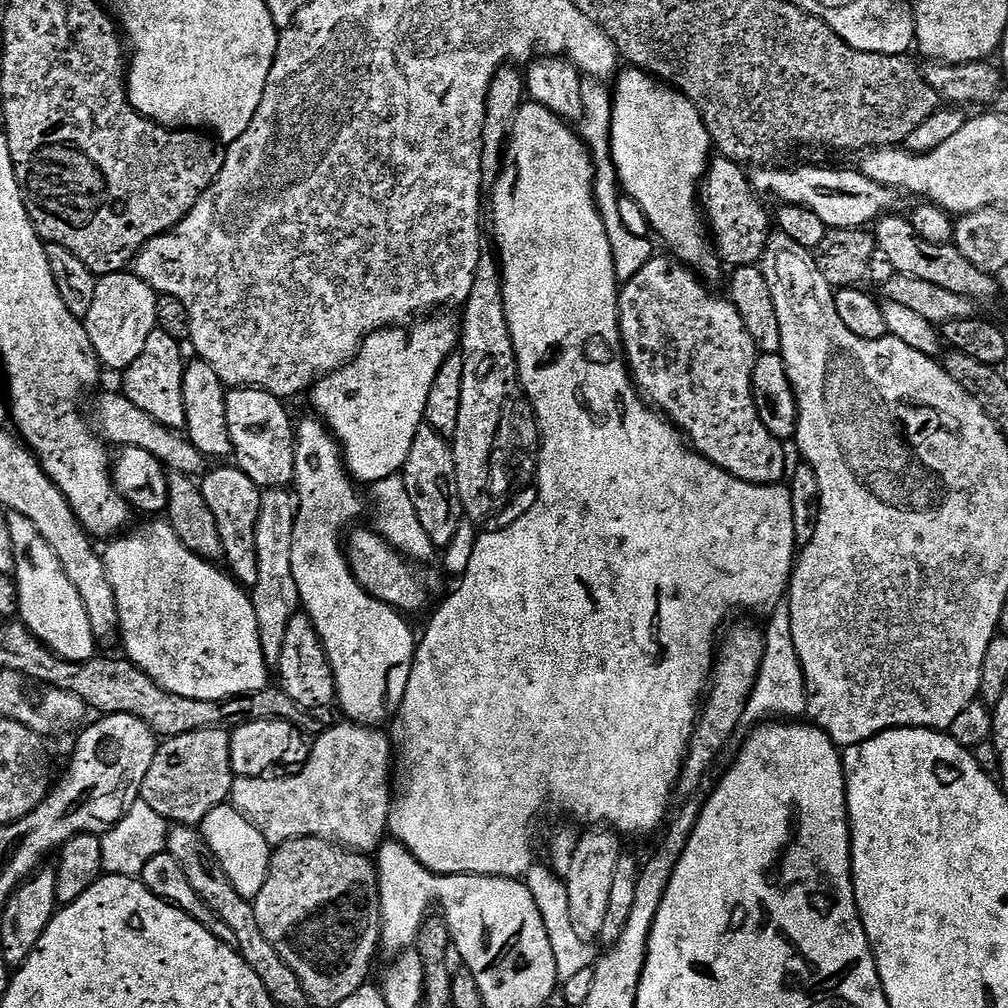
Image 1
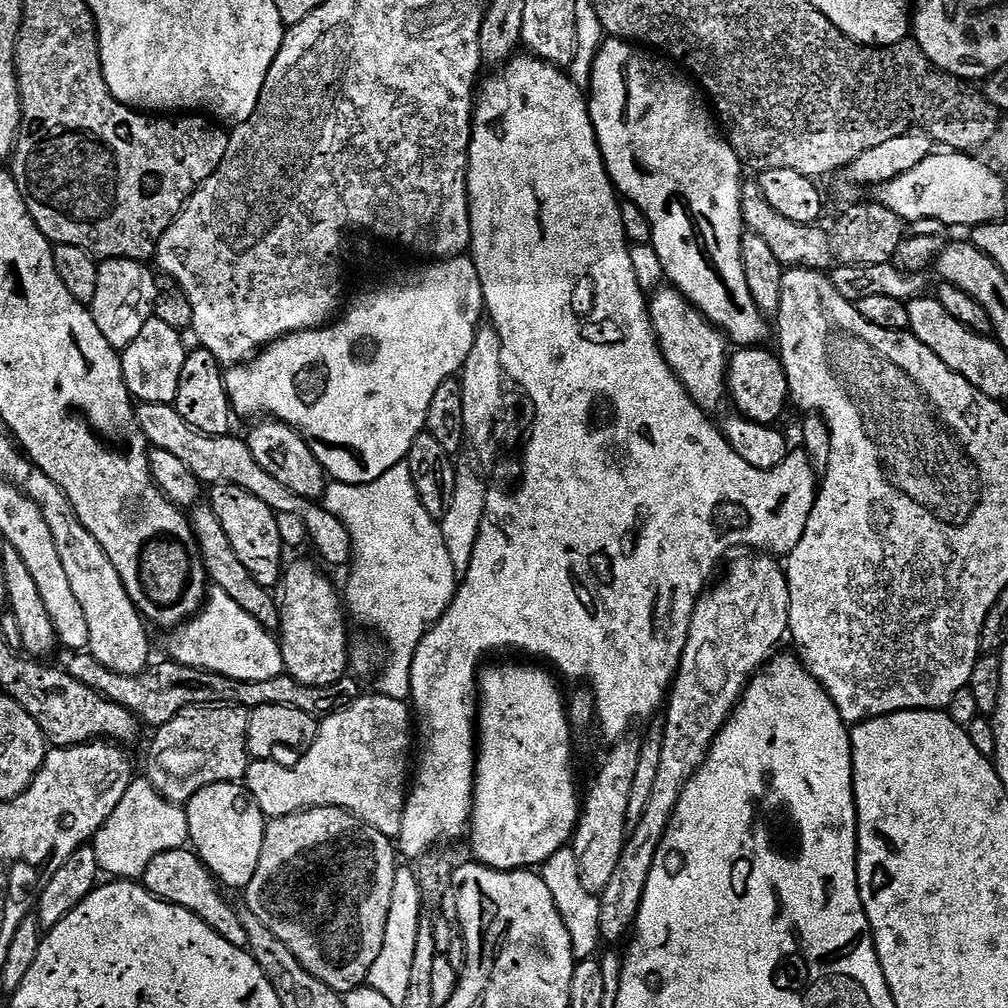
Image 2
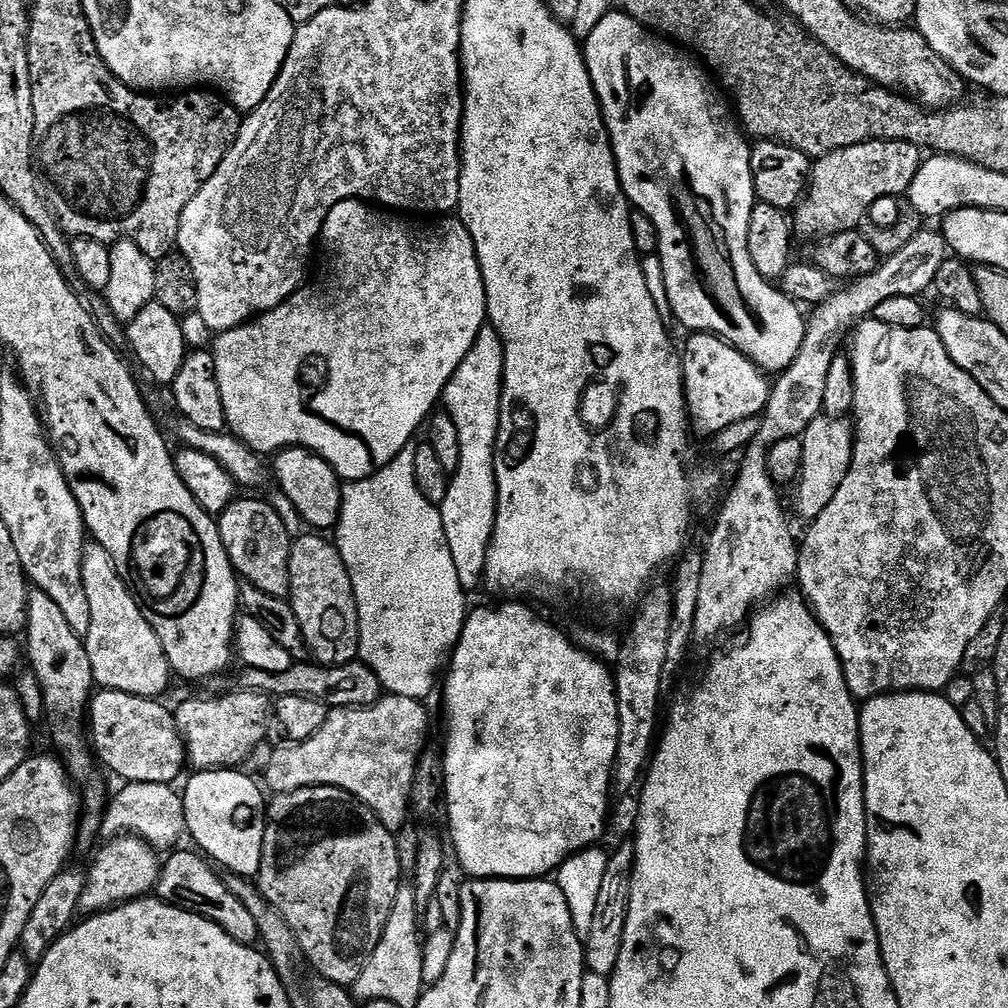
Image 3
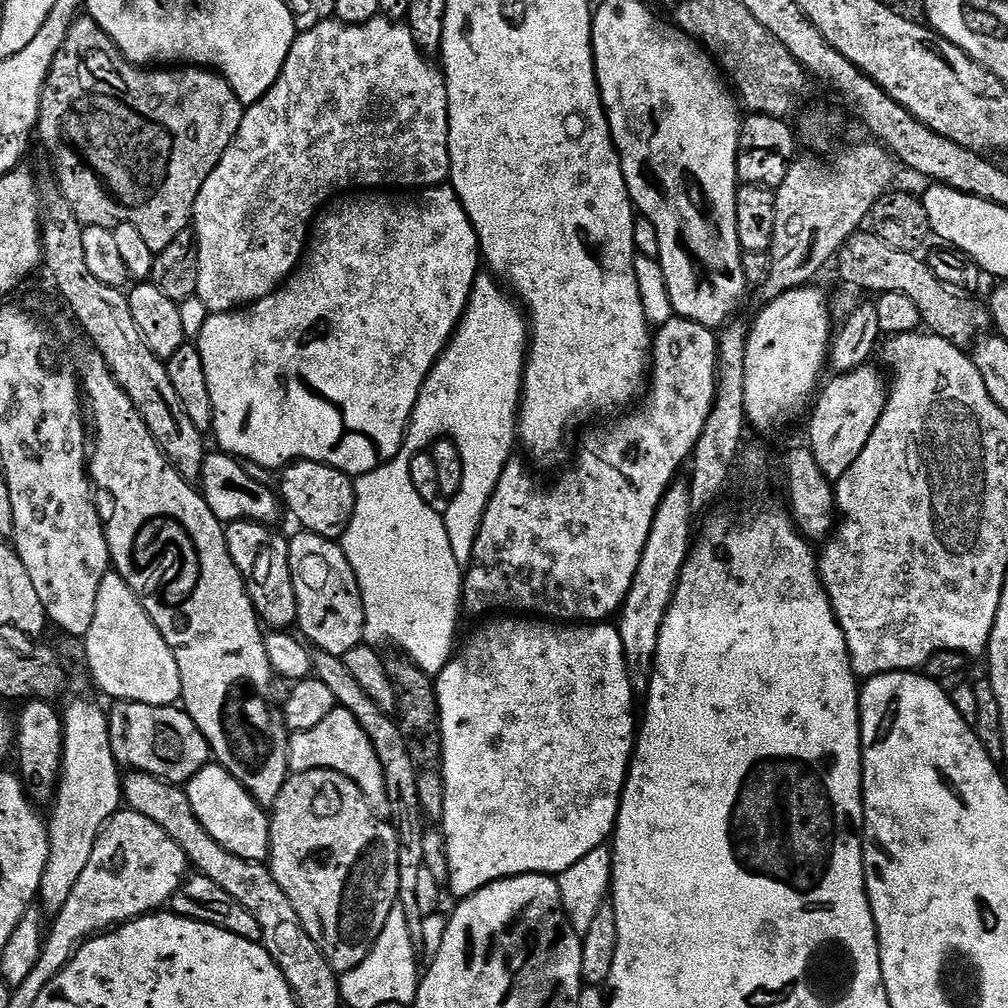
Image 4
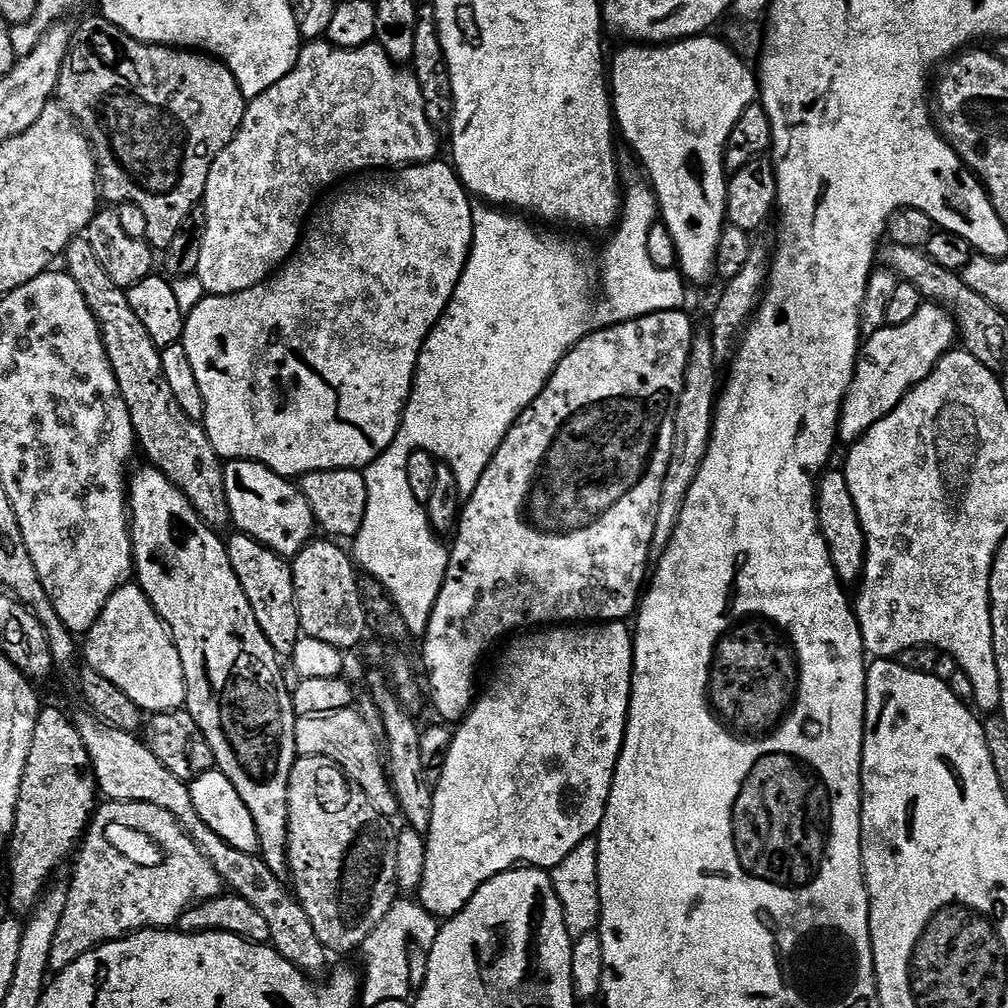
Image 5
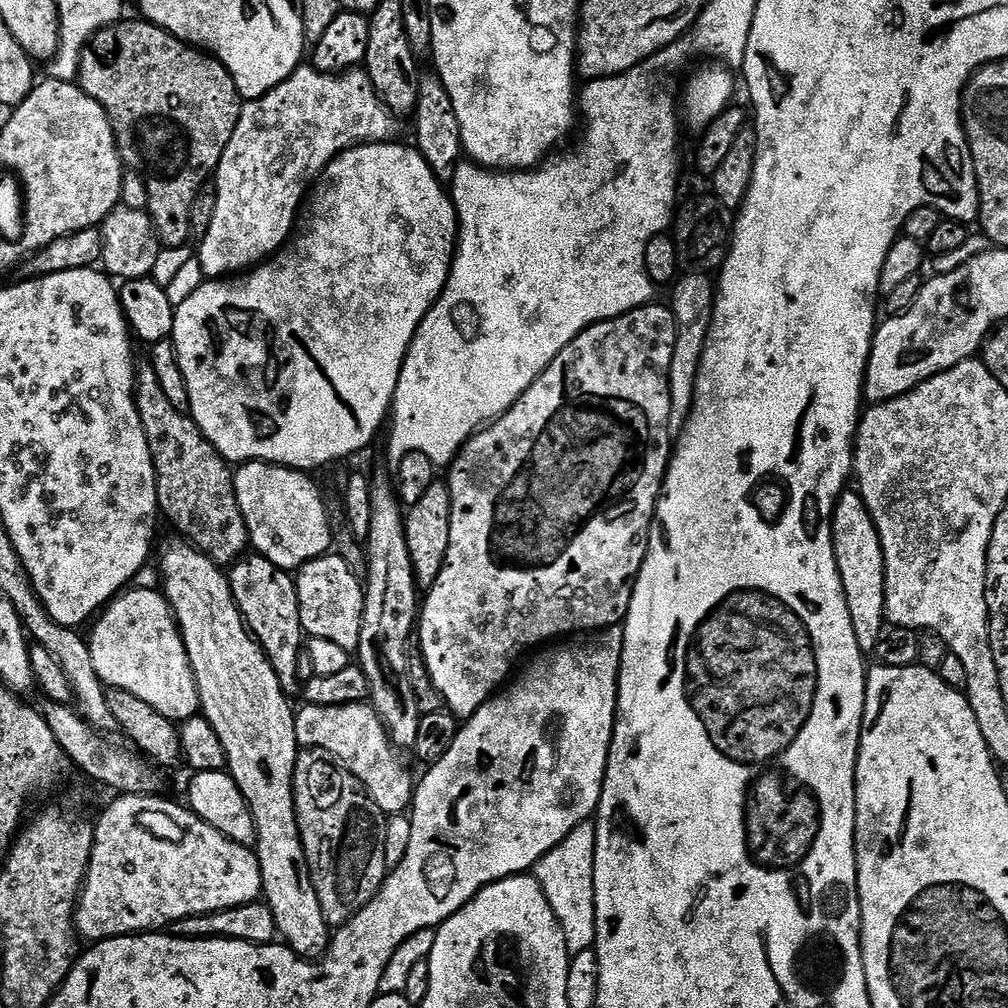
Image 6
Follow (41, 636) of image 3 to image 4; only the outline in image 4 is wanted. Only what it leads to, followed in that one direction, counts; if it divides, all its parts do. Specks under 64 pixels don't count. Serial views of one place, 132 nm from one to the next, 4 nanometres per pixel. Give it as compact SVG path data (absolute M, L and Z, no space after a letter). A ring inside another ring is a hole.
M72 700L63 705L64 745L62 746L62 766L60 767L60 783L56 785L56 794L51 803L52 817L47 817L48 826L48 857L46 870L42 870L40 883L39 907L43 915L55 918L66 906L78 878L90 863L90 854L94 854L94 842L98 842L100 831L110 822L110 818L121 811L124 798L122 768L114 758L114 750L110 746L110 726L108 712L100 709L92 700Z

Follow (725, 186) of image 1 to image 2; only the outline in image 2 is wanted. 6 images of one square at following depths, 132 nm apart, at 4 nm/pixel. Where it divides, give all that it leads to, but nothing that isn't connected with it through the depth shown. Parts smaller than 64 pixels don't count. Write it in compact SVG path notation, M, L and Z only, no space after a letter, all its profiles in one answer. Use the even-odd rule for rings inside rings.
M745 183L741 190L742 214L747 231L751 235L763 238L766 246L774 250L774 256L785 269L812 268L816 272L827 273L837 263L836 252L832 249L832 238L823 227L814 224L799 224L790 222L790 218L782 218L770 202L762 194L759 183Z

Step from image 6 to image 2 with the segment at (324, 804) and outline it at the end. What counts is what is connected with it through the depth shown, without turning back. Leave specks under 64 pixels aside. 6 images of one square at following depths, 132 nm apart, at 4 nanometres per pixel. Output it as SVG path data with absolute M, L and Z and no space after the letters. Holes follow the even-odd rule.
M307 808L289 816L278 816L267 821L262 842L262 858L258 858L258 870L254 870L254 878L250 878L246 889L248 895L247 911L252 912L266 926L266 930L273 932L285 946L298 958L298 962L318 982L326 982L330 990L347 994L356 988L367 985L370 966L378 959L382 951L382 942L386 938L386 914L390 914L390 898L394 894L394 878L398 867L398 848L386 834L378 834L374 826L366 826L357 816L352 816L341 808Z

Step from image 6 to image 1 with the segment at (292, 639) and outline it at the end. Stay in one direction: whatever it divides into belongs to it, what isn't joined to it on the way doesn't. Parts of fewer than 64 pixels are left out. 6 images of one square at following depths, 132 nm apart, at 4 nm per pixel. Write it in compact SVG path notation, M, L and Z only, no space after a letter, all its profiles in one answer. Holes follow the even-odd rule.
M229 466L229 468L216 468L210 472L203 477L205 480L199 481L199 485L202 498L206 498L206 506L214 510L214 518L218 522L218 534L222 534L223 559L228 560L227 571L237 584L251 590L258 582L256 527L260 513L261 489L257 488L256 483L241 468Z

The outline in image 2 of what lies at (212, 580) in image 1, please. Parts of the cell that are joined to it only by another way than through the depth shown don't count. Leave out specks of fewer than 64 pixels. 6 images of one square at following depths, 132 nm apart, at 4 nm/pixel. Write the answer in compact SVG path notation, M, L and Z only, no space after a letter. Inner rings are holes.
M213 587L200 611L169 636L172 636L168 640L168 652L172 655L169 657L182 666L200 668L242 682L266 682L285 675L279 639L250 618L250 614L221 588Z

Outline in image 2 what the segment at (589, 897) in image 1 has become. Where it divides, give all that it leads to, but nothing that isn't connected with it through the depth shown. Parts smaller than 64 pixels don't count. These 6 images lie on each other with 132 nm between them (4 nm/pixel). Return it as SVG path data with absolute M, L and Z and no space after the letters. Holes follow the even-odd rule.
M621 738L611 745L612 749L609 750L596 781L583 797L580 823L576 825L574 839L570 844L578 858L578 870L586 890L597 894L604 891L614 870L618 870L618 862L630 833L626 810L630 806L630 789L634 787L634 773L638 770L642 747L639 739L632 739Z

